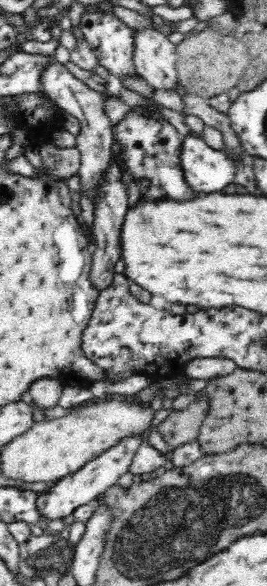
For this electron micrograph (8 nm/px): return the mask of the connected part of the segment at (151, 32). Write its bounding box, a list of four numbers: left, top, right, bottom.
[131,20,179,90]

